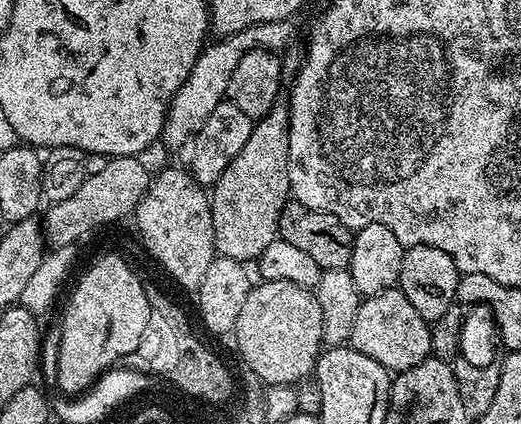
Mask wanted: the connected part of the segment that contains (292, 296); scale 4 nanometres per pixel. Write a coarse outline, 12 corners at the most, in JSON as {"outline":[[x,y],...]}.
{"outline":[[251,285],[232,338],[266,386],[309,379],[324,349],[314,290]]}

